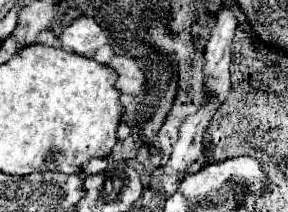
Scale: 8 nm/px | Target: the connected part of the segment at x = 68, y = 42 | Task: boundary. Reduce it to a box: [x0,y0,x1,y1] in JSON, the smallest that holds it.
[61,16,109,56]

